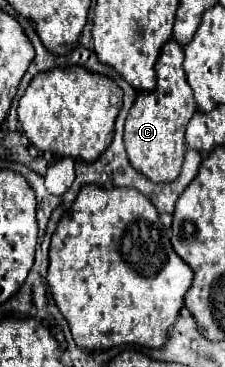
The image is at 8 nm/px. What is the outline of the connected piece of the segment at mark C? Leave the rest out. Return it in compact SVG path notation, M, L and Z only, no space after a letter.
M169 40L155 64L157 88L153 92L139 92L137 102L129 110L125 122L125 146L129 162L135 170L153 182L171 182L179 176L185 154L185 126L197 112L191 86L183 72L183 48Z

